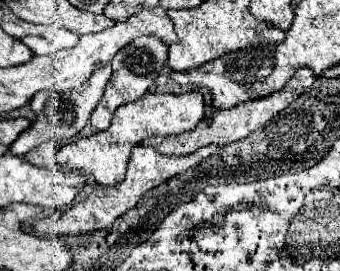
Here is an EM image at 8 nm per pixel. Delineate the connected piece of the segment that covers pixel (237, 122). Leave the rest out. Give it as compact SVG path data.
M301 68L295 72L295 76L287 82L287 86L283 86L283 90L275 92L275 94L269 94L267 98L261 98L261 100L253 100L253 102L245 102L241 106L235 106L235 108L229 108L229 110L219 110L213 118L213 122L199 122L195 130L191 132L185 132L181 136L167 136L167 138L147 138L143 140L141 144L143 146L153 146L155 150L159 150L161 154L167 154L167 156L187 156L187 154L193 154L195 150L203 148L203 146L227 146L235 140L241 140L241 138L247 138L251 132L255 132L257 128L265 126L273 116L277 116L281 110L285 110L299 94L301 90L309 88L311 84L315 82L315 76L311 70L307 68Z

